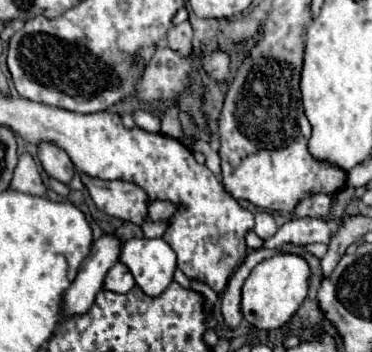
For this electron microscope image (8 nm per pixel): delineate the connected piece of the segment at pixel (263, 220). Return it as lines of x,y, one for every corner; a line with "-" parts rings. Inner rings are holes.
267,211
257,213
257,215
255,215
255,227
253,227
253,231
255,231
261,239
267,239
267,237
275,235
275,231
277,231
277,223
275,223
273,215
267,213

